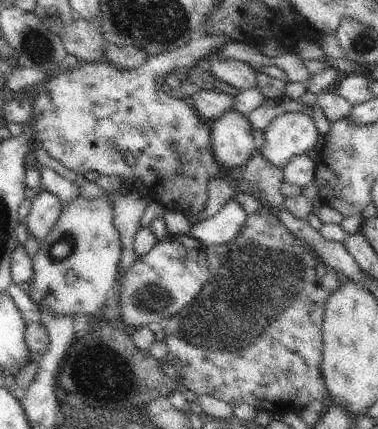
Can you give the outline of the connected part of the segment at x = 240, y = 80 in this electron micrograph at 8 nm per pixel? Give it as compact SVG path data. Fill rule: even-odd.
M217 55L210 58L210 61L210 65L207 65L206 68L221 81L232 85L234 89L245 92L258 87L255 69L247 63L238 60L217 61Z

